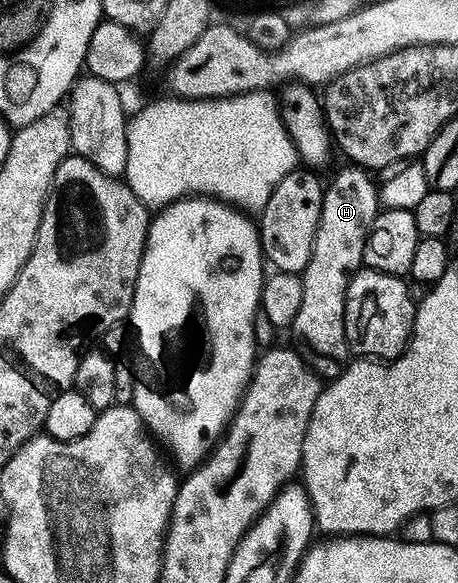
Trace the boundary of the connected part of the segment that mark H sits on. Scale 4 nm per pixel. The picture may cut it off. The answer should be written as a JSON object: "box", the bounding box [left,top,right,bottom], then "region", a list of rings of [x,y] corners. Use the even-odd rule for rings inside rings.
{"box":[291,166,379,360],"region":[[[345,166],[342,172],[325,184],[323,210],[319,214],[319,226],[315,230],[315,246],[311,262],[300,273],[303,282],[303,303],[291,326],[294,332],[311,351],[325,360],[350,359],[349,343],[345,337],[345,299],[347,286],[356,272],[361,271],[361,255],[371,222],[379,211],[379,188],[373,185],[368,171],[356,166]]]}

